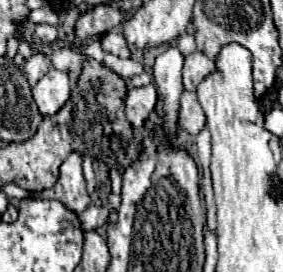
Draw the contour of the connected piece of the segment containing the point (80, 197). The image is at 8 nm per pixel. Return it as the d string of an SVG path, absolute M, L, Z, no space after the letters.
M71 153L67 157L67 161L61 165L59 179L53 185L53 189L35 193L35 197L63 201L63 205L67 205L67 209L71 209L75 213L81 213L91 203L91 199L87 195L87 189L85 189L83 171L81 171L81 155Z

